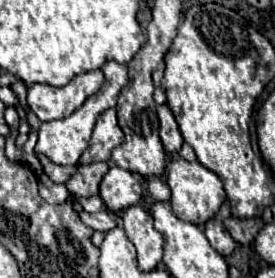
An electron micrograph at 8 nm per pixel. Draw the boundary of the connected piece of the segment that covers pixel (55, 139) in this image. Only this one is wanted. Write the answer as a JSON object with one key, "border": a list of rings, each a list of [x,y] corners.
{"border":[[[108,61],[102,67],[102,73],[104,73],[104,83],[102,83],[100,91],[94,93],[92,97],[88,97],[86,103],[80,109],[76,109],[72,115],[68,115],[64,119],[56,119],[56,121],[48,121],[48,123],[40,125],[38,143],[36,143],[36,149],[34,149],[38,155],[48,157],[56,165],[76,165],[78,163],[82,151],[88,147],[88,141],[92,137],[92,129],[94,129],[94,123],[96,123],[98,115],[102,115],[106,109],[116,107],[118,93],[129,82],[126,65],[118,65],[114,61]]]}

